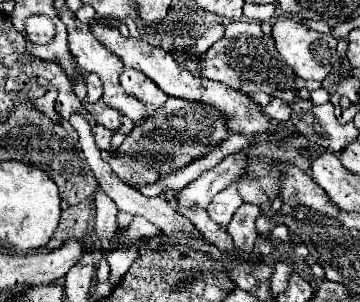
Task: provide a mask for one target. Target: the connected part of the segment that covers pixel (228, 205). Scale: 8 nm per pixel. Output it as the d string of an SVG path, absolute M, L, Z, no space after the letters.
M225 189L213 198L207 206L207 212L215 223L225 227L231 221L235 209L241 205L243 205L243 199L237 193L237 189Z

